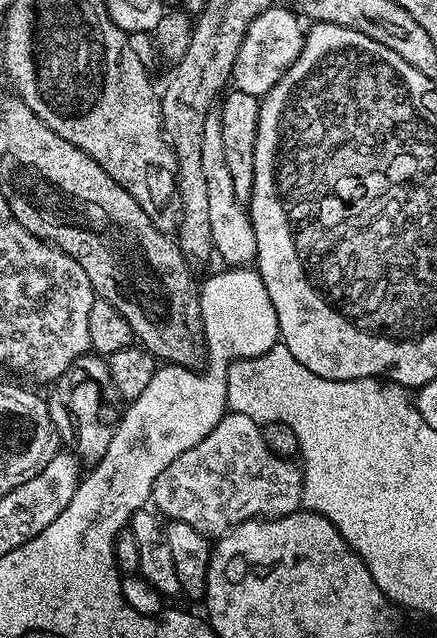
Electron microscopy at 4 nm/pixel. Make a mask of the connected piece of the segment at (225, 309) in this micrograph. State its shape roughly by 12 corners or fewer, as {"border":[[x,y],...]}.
{"border":[[223,268],[198,298],[206,371],[278,343],[256,269]]}

